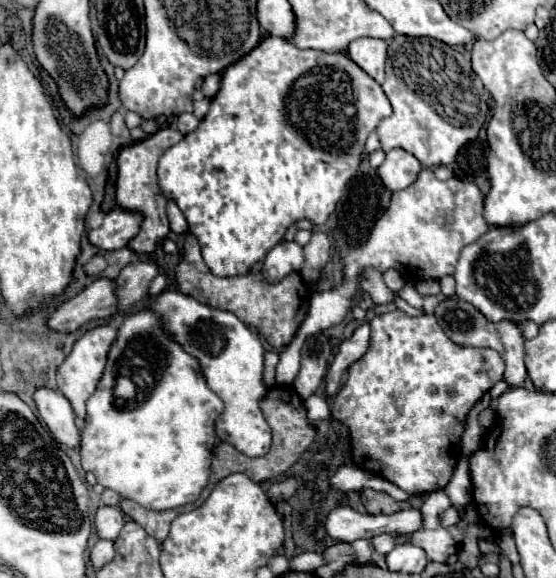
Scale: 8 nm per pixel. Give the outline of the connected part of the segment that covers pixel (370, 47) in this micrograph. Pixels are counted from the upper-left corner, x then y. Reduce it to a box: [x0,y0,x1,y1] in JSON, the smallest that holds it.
[347,37,387,83]

